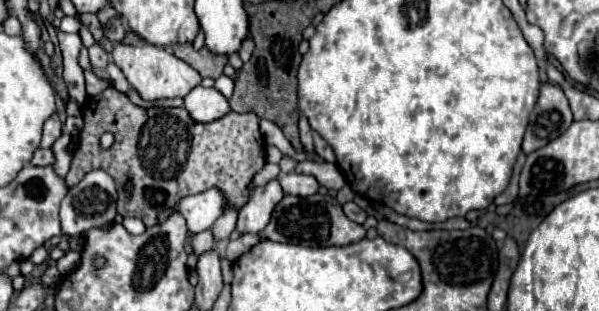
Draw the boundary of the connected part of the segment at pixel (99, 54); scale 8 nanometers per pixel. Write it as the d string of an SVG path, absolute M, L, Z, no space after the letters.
M93 44L93 46L89 48L89 58L91 58L93 72L103 78L103 76L105 76L105 66L107 66L107 62L109 62L109 54L103 50L101 44Z

